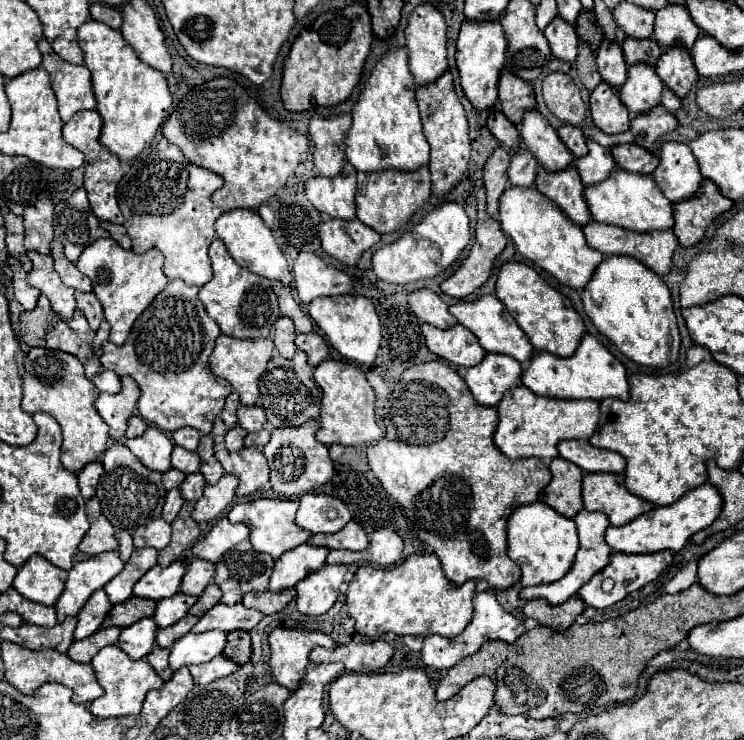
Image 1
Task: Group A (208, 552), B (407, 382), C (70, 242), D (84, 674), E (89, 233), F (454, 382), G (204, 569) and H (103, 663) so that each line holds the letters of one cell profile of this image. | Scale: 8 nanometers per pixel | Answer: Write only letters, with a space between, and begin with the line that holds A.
A
B F
C E
D
G
H

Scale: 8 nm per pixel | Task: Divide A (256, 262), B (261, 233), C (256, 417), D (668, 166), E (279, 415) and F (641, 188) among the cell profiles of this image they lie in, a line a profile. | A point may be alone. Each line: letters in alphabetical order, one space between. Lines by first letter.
A B
C
D
E
F

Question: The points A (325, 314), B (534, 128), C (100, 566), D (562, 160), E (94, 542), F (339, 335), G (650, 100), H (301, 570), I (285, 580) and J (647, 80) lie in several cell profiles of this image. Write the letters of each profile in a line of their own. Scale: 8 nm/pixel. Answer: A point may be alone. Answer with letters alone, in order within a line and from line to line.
A F
B D
C
E
G J
H I

